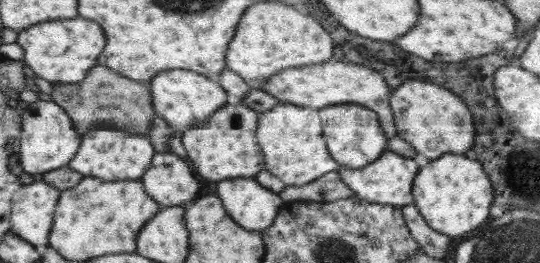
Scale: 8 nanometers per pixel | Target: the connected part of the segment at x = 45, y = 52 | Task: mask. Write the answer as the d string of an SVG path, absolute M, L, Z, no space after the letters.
M78 16L22 29L17 43L25 50L25 62L39 77L51 83L80 83L98 66L102 53L106 51L108 37L96 20Z

